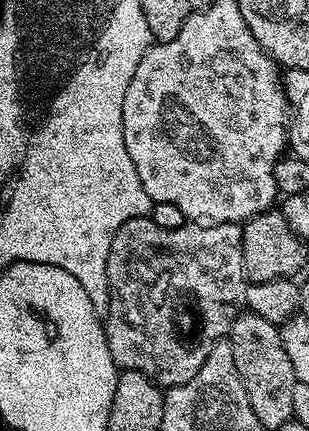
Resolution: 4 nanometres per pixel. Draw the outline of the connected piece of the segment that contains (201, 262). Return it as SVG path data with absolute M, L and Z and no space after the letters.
M151 216L130 219L126 223L122 223L122 227L118 227L118 231L114 235L114 243L110 243L110 255L106 259L104 275L108 286L106 296L108 317L106 313L103 318L104 334L108 340L110 355L114 359L117 370L133 369L134 371L142 371L142 375L146 375L161 387L181 385L190 379L194 379L194 375L198 375L198 367L202 367L202 363L206 363L206 355L210 355L210 351L217 341L227 338L234 319L245 308L246 287L250 284L248 276L244 273L244 264L242 263L242 228L235 221L222 223L221 225L186 223L177 229L167 229L166 227L158 227L158 223L154 223Z

